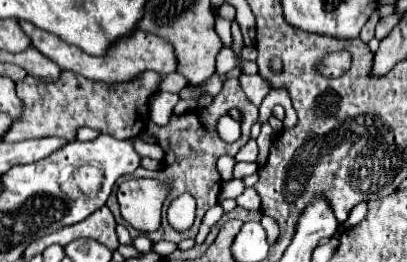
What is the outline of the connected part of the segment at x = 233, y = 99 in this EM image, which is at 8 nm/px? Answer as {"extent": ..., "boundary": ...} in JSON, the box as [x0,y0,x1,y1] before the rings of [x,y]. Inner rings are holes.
{"extent":[130,79,258,241],"boundary":[[[228,79],[222,87],[222,91],[216,95],[214,103],[208,105],[208,107],[200,107],[196,109],[194,113],[186,113],[186,115],[172,115],[170,123],[164,125],[164,127],[156,127],[154,123],[148,123],[146,131],[148,135],[156,137],[158,139],[158,145],[164,149],[164,165],[160,171],[148,171],[148,169],[142,169],[138,167],[130,177],[160,177],[162,181],[170,183],[170,193],[168,193],[168,199],[170,195],[182,195],[182,193],[190,193],[194,199],[196,199],[196,219],[194,219],[194,225],[190,229],[184,231],[184,235],[180,235],[174,227],[170,227],[170,223],[166,219],[162,219],[162,227],[154,233],[146,233],[146,237],[150,241],[160,241],[160,239],[166,239],[166,241],[182,241],[182,239],[194,239],[196,233],[198,233],[198,225],[204,217],[204,213],[216,205],[218,201],[218,193],[222,189],[222,179],[220,179],[220,173],[216,171],[216,159],[220,155],[236,155],[238,149],[248,141],[250,137],[250,127],[254,125],[254,121],[258,119],[258,107],[252,105],[248,101],[248,97],[244,95],[238,79]],[[232,107],[238,107],[242,113],[244,113],[244,123],[242,123],[242,139],[236,141],[236,143],[224,143],[218,133],[216,133],[216,121],[228,113],[228,109]]]}

